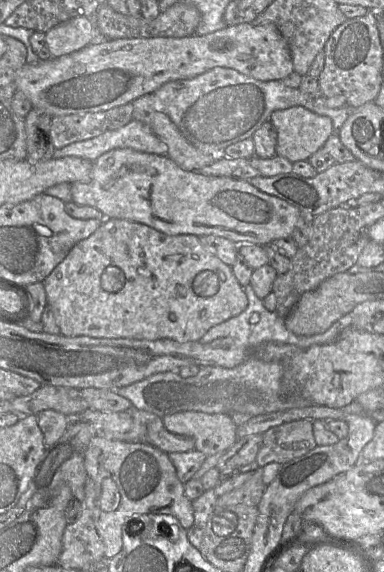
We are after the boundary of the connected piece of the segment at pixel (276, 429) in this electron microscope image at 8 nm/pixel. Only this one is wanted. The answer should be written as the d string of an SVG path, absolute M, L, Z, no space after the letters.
M300 419L269 428L255 463L261 468L270 463L284 464L299 458L317 445L312 431L312 421Z

